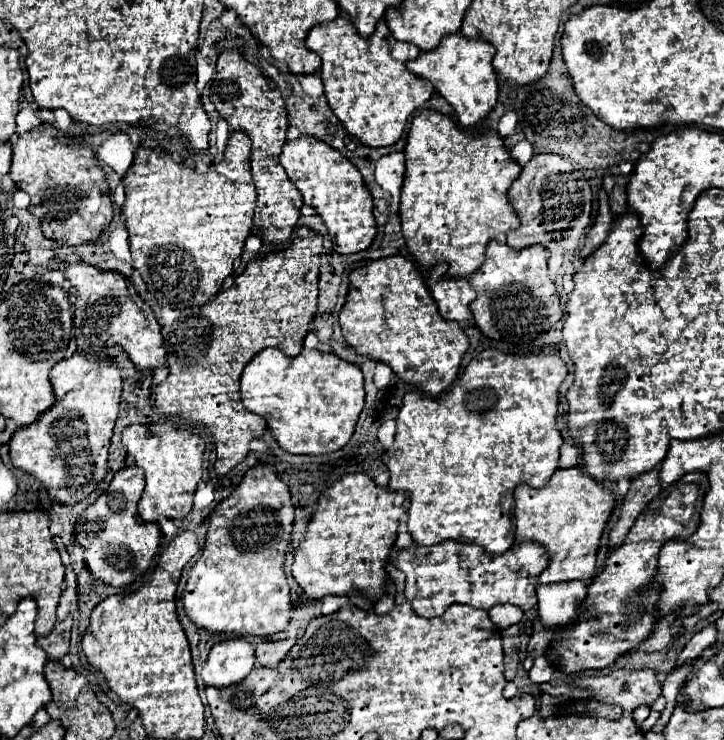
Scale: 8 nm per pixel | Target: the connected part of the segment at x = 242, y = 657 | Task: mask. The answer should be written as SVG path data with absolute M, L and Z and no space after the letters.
M246 638L222 640L212 646L202 668L202 678L216 688L238 684L254 668L254 660L254 646Z

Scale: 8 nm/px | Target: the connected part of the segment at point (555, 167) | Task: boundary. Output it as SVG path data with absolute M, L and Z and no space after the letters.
M534 154L534 158L514 180L508 200L514 212L520 216L520 226L508 232L506 238L508 246L512 248L524 248L538 242L550 252L574 250L592 222L592 192L588 180L582 176L582 172L574 172L558 154Z

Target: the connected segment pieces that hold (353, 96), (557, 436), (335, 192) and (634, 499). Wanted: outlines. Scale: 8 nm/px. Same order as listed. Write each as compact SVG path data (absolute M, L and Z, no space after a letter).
M338 16L332 22L314 26L308 32L306 46L312 52L320 54L320 58L322 58L320 74L324 80L324 94L328 96L330 108L336 112L336 116L348 128L348 132L352 132L354 136L358 136L360 140L364 140L364 144L368 144L372 148L396 144L406 128L410 114L416 108L420 108L434 92L434 86L428 80L418 78L416 74L408 72L408 68L406 68L406 60L414 60L420 54L420 48L410 42L394 40L394 36L384 20L380 20L376 24L376 32L372 36L368 36L368 40L366 40L358 34L356 26L352 24L352 20L348 16Z
M494 348L480 352L482 360L474 358L462 378L444 394L430 396L408 392L396 418L396 428L426 428L416 440L388 448L390 490L406 490L410 494L408 526L414 528L418 546L434 546L446 540L470 542L482 546L488 554L504 554L514 544L512 512L514 488L522 482L532 488L544 486L558 468L562 434L556 428L558 388L564 382L568 368L560 356L514 356Z
M300 136L298 140L290 140L284 144L280 164L284 166L288 178L304 196L304 202L316 208L318 214L322 216L330 236L336 242L338 254L356 254L372 244L376 236L372 194L366 188L362 174L350 160L346 160L338 150L334 150L332 146L318 138Z
M652 470L652 472L644 472L640 476L636 476L632 480L632 486L628 490L628 494L624 496L622 502L622 512L620 512L620 520L616 522L616 526L610 530L610 548L618 548L628 530L632 528L634 520L638 518L638 514L646 508L646 504L662 490L660 486L660 478L658 478L660 470Z

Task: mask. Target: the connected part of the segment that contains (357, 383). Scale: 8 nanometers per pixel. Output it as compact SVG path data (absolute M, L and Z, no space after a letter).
M264 348L242 372L240 398L248 412L254 412L266 420L268 430L286 452L308 456L330 454L344 448L354 434L358 416L364 408L364 376L356 364L346 362L330 352L302 350L296 358L290 358L278 348Z

